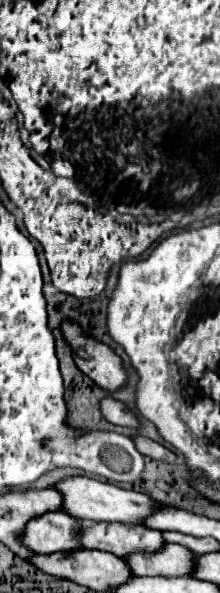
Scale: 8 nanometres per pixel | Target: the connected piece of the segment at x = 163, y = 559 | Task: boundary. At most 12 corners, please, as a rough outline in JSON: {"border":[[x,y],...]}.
{"border":[[164,543],[156,555],[128,555],[132,575],[190,575],[196,555]]}

